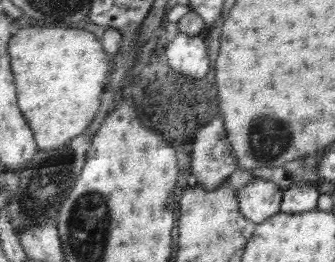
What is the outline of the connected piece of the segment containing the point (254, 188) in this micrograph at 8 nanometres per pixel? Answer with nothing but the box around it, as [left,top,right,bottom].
[238,177,284,223]

